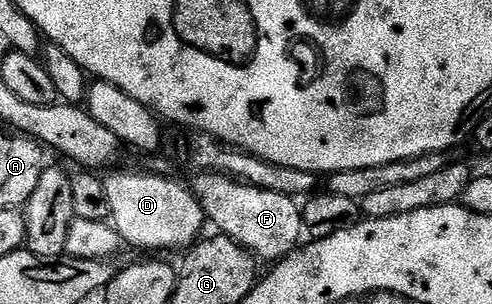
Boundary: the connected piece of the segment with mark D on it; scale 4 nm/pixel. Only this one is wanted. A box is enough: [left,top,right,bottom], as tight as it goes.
[104,170,208,250]

